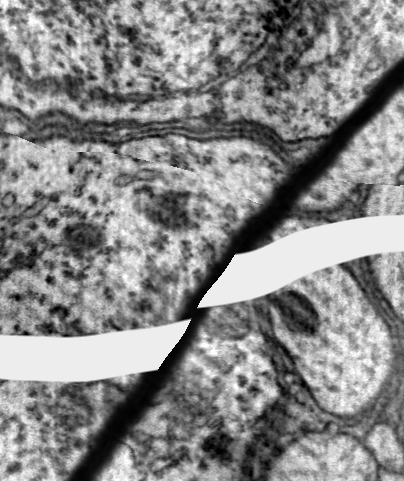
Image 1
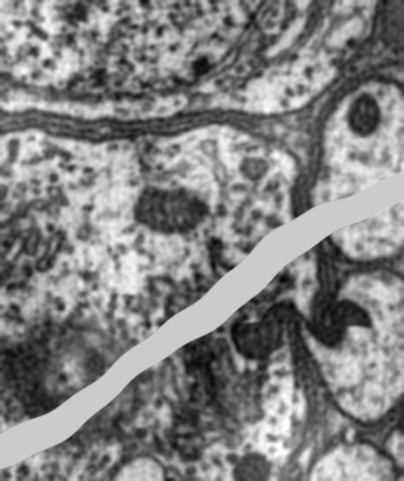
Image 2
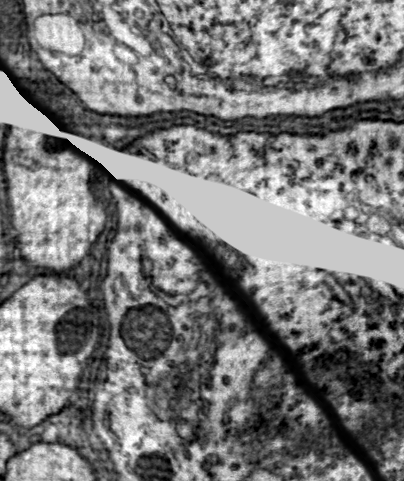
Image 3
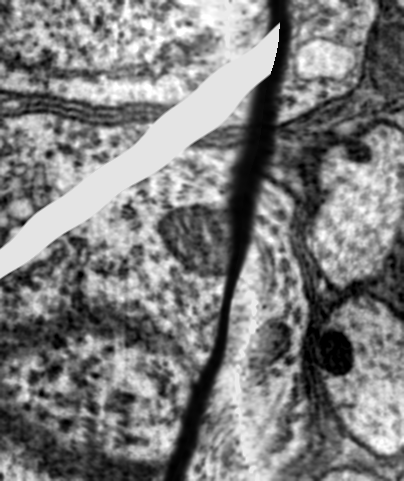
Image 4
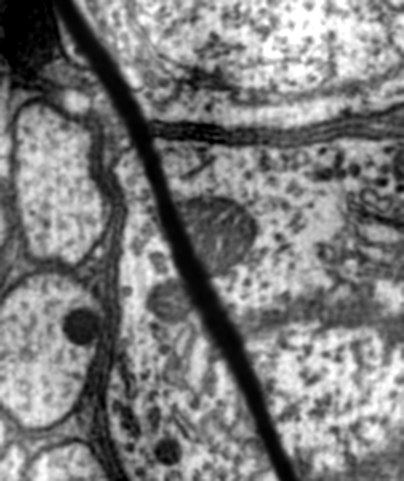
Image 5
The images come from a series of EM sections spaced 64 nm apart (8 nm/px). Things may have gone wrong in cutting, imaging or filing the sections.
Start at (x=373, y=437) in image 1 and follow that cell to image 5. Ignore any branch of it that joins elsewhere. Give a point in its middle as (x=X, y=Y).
(x=9, y=472)

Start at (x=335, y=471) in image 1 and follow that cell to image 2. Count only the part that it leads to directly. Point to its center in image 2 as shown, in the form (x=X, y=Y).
(x=358, y=472)

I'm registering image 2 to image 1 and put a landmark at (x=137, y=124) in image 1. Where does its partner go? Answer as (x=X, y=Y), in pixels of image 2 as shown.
(x=116, y=127)

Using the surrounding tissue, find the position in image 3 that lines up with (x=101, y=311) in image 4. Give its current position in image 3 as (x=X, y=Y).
(x=312, y=335)

